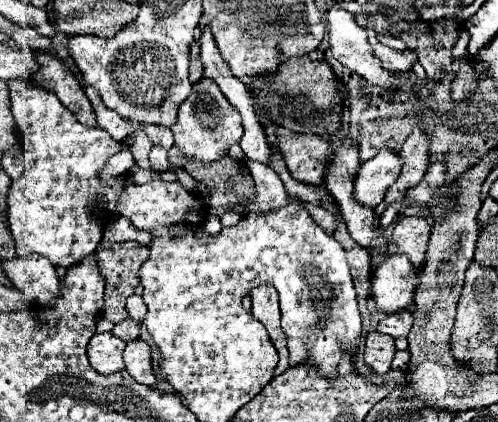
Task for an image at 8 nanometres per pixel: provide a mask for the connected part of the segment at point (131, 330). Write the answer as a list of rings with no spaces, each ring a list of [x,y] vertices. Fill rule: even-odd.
[[[124,319],[122,323],[114,325],[112,333],[124,341],[132,341],[138,337],[138,323],[134,319]]]

